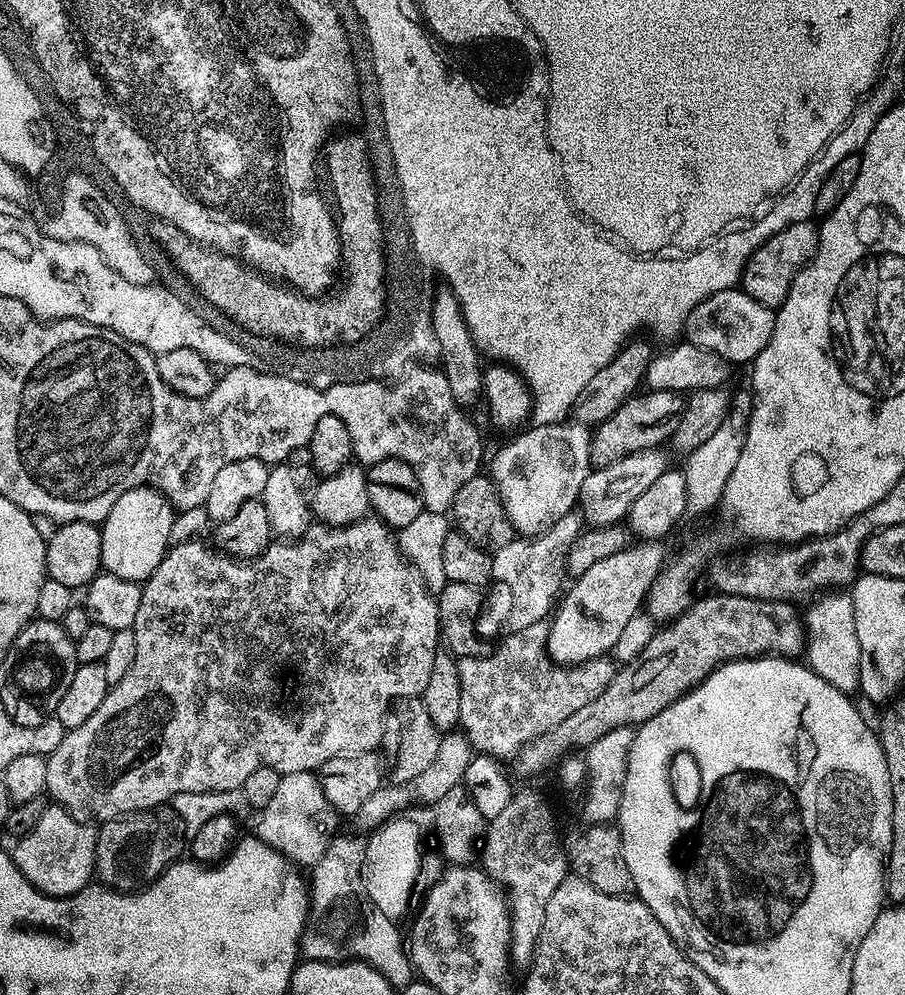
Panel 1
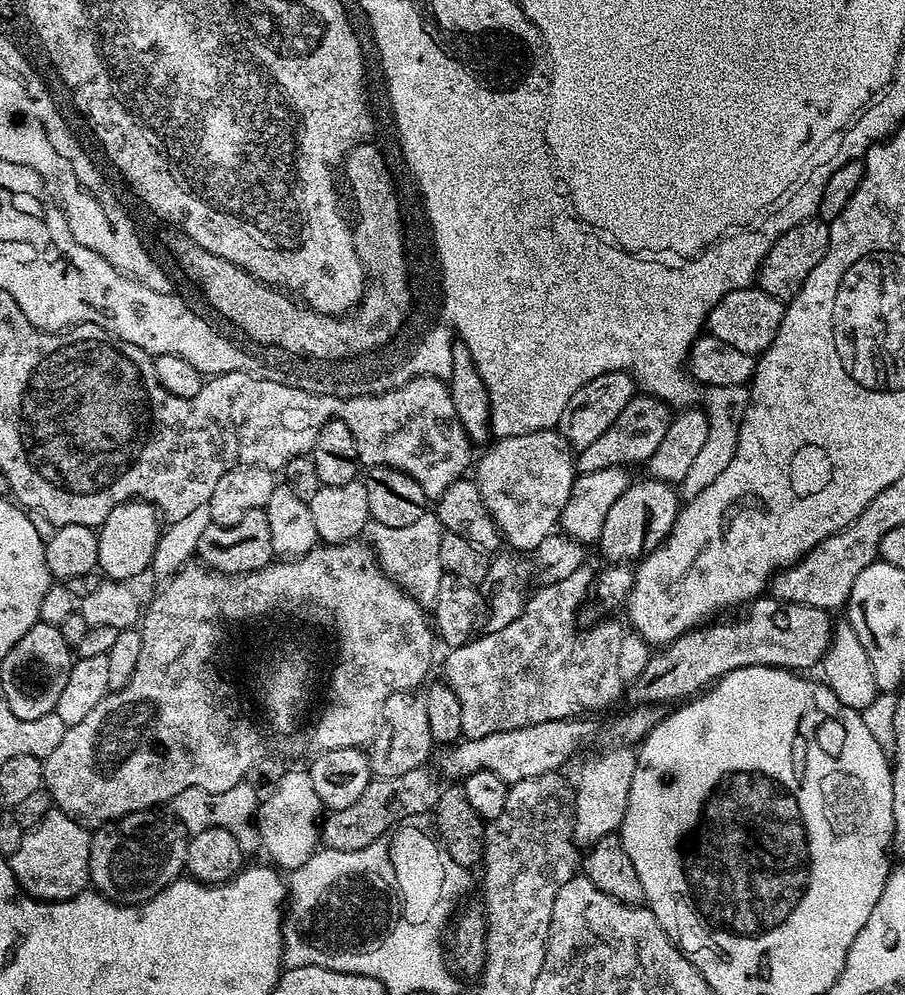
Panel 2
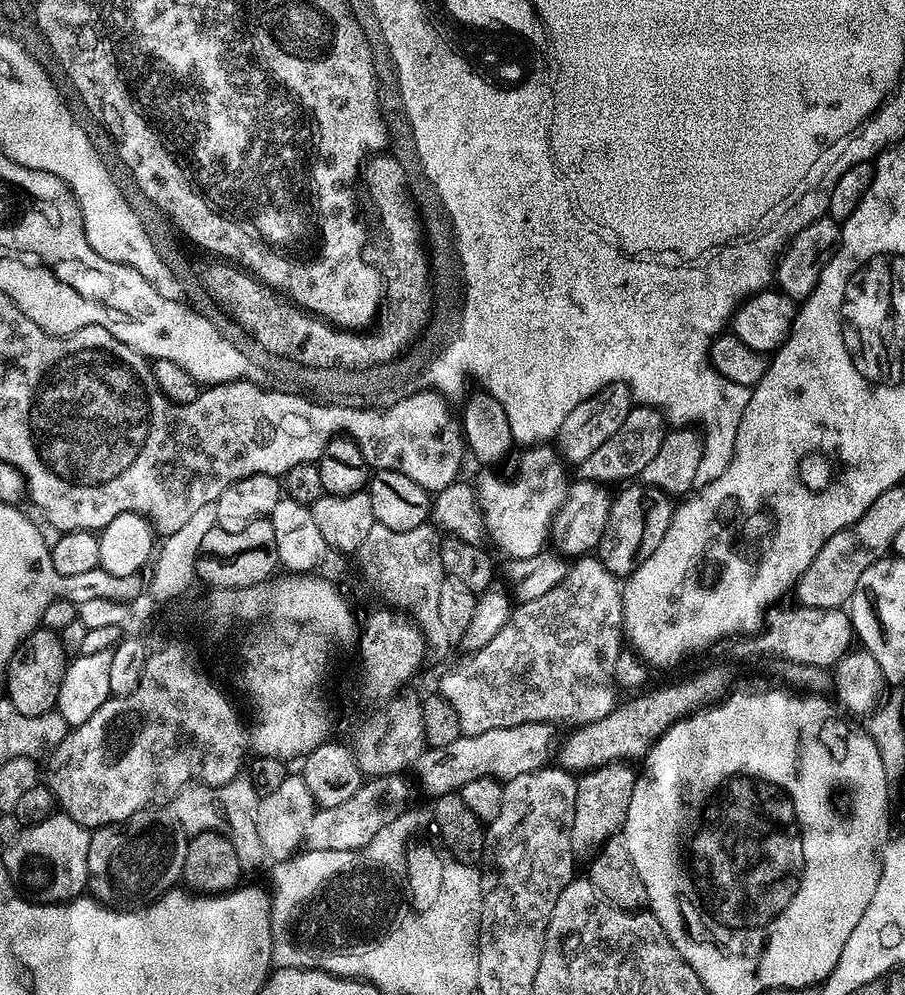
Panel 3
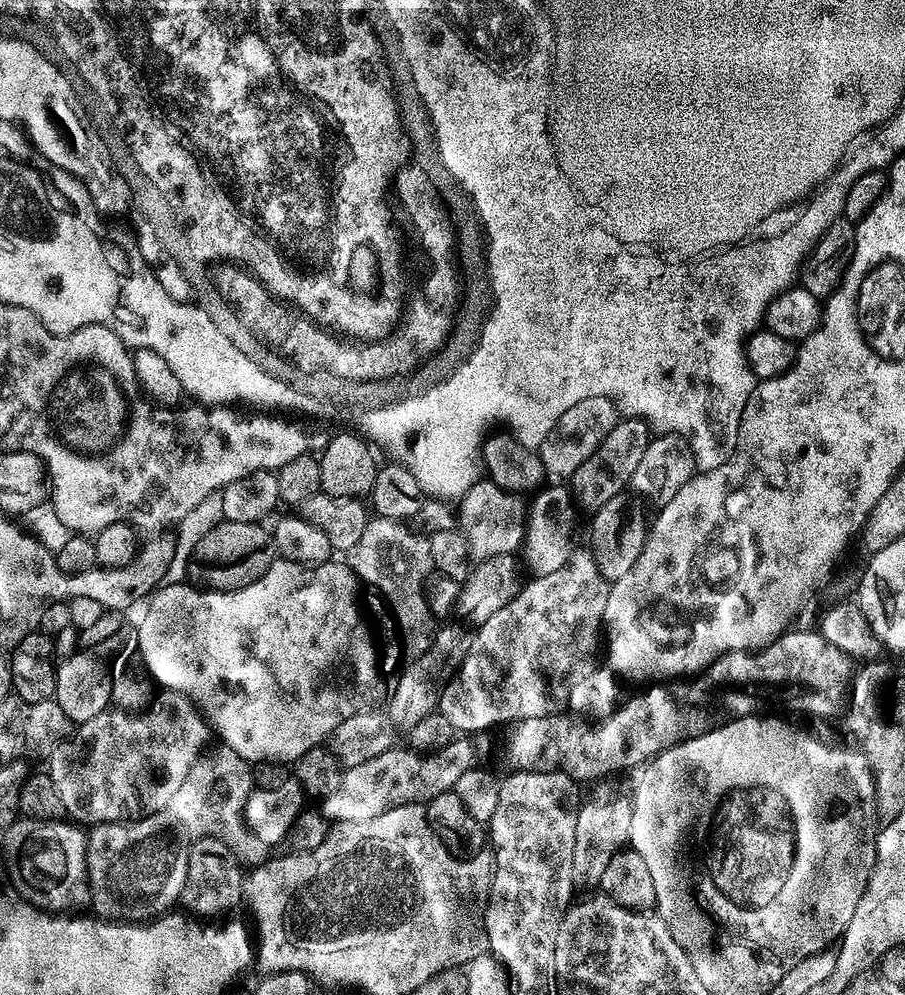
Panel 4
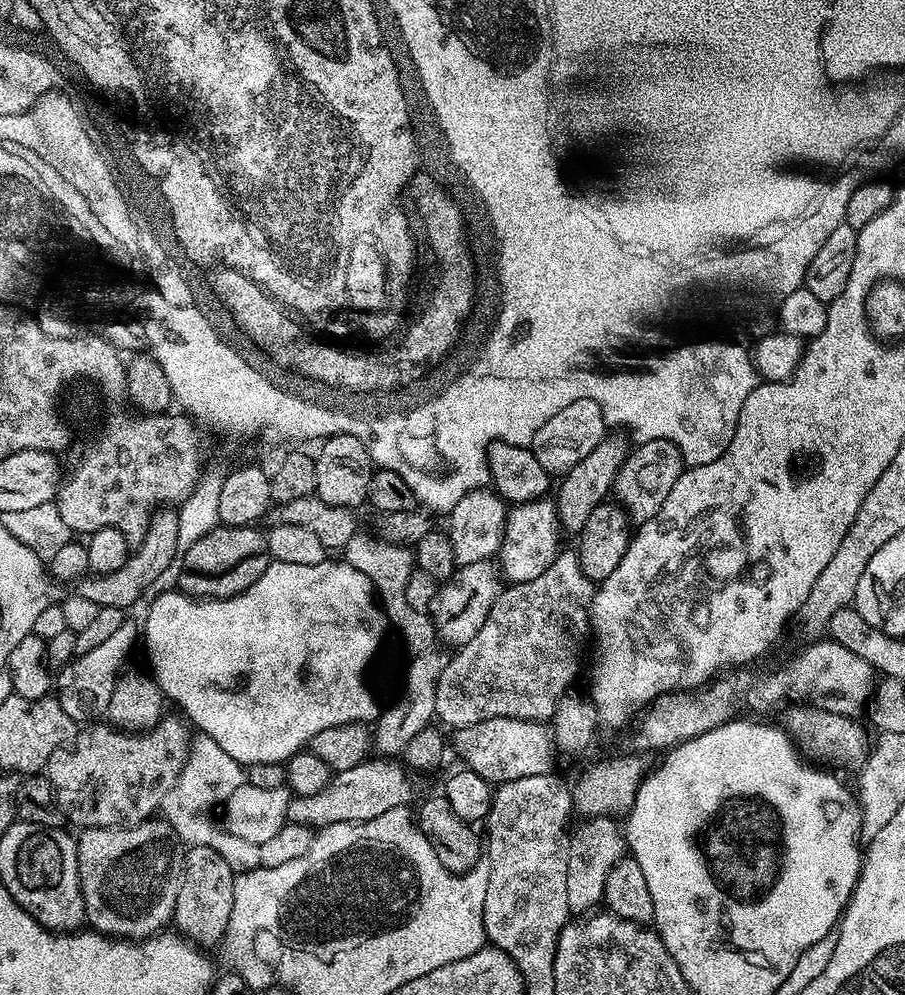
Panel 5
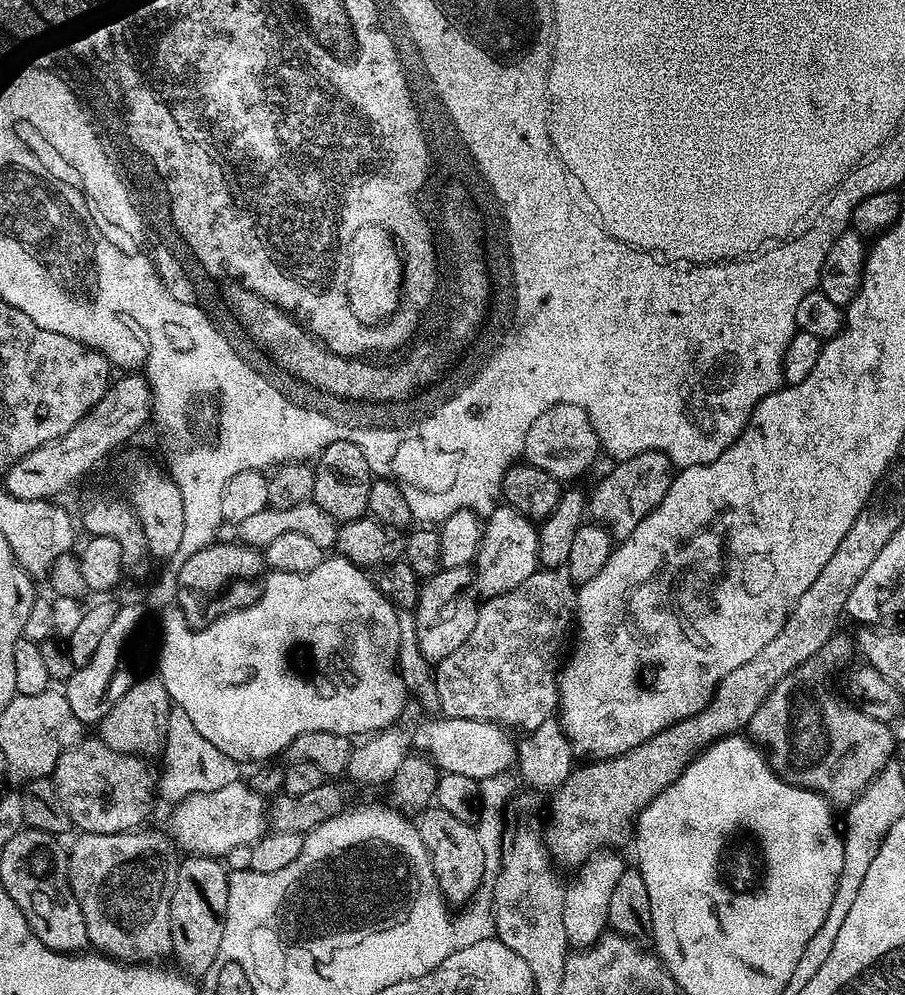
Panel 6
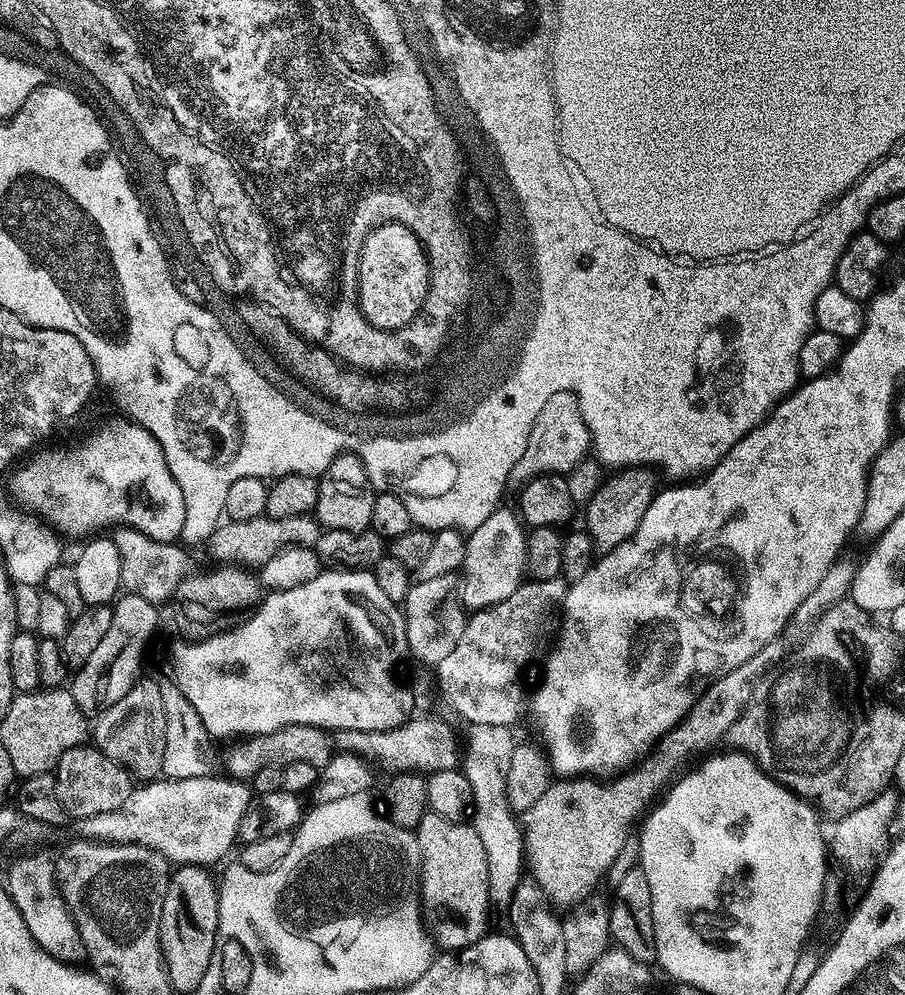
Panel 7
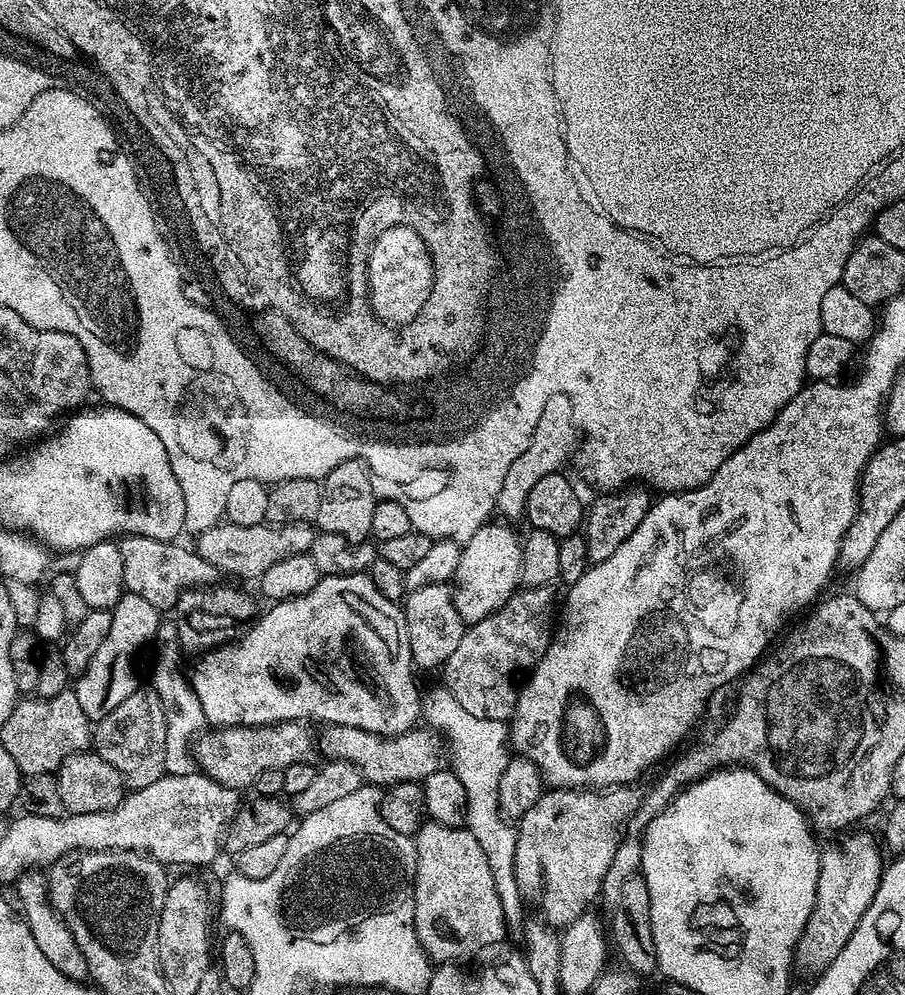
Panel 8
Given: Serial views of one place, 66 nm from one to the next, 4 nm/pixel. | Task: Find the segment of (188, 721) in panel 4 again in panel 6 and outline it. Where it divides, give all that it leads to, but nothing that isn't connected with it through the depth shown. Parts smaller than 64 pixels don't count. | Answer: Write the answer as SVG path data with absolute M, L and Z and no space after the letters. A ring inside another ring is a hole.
M82 738L70 750L58 758L56 769L51 774L51 782L56 788L57 800L69 814L73 825L80 832L97 832L98 834L114 834L130 832L141 827L140 824L148 816L152 808L152 796L158 792L158 772L152 769L147 759L142 756L122 754L118 750L110 750L99 738Z

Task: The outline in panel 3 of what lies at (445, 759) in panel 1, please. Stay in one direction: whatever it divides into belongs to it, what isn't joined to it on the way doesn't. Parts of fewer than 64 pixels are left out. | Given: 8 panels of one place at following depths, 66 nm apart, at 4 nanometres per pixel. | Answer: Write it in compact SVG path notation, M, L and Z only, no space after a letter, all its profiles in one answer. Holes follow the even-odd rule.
M399 775L378 776L363 781L358 789L342 806L333 808L317 807L316 813L306 826L303 847L309 852L314 850L338 850L354 848L364 844L386 822L398 818L409 807L408 788L400 781Z

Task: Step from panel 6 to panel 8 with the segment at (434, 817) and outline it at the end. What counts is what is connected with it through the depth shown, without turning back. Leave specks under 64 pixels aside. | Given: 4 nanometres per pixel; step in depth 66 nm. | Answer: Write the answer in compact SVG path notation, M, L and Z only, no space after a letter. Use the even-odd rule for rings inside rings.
M425 822L414 837L416 841L416 881L414 886L414 930L425 954L436 962L460 962L463 956L472 956L479 948L500 940L506 931L506 921L495 890L494 877L486 854L474 834L467 827L451 828Z

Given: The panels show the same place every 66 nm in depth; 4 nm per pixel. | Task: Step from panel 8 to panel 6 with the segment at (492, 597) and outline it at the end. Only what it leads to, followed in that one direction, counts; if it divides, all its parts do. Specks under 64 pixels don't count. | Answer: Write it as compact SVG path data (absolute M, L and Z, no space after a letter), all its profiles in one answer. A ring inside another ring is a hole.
M505 504L487 515L482 542L474 561L477 590L481 597L490 598L508 593L530 578L539 569L539 531L535 523Z

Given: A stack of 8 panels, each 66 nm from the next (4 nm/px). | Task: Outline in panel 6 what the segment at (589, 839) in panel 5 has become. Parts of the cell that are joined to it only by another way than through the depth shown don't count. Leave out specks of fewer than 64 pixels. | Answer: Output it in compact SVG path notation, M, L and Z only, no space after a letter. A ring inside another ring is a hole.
M596 850L575 869L572 881L567 881L562 906L562 923L566 925L566 938L573 949L589 948L608 928L610 893L624 872L626 861L616 850Z

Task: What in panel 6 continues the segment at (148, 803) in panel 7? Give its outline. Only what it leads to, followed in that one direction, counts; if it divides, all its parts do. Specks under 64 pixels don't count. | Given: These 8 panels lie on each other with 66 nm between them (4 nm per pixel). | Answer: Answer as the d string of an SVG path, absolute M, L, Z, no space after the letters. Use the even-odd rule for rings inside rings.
M237 782L222 786L222 790L190 794L185 800L175 801L167 831L177 849L194 856L227 857L231 848L251 846L266 831L266 800L254 794L247 783Z

